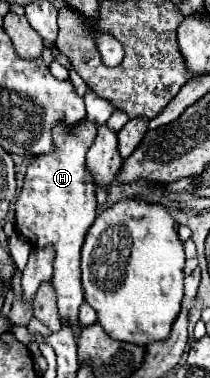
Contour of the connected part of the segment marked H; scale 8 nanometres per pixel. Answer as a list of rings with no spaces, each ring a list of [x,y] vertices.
[[[82,119],[82,125],[78,125],[78,133],[74,133],[74,125],[56,125],[54,153],[38,155],[28,165],[20,197],[16,199],[16,231],[34,247],[44,249],[50,245],[56,251],[52,285],[56,289],[58,313],[62,325],[68,325],[72,329],[76,341],[82,331],[78,311],[84,303],[84,287],[80,281],[80,249],[82,237],[96,217],[96,185],[94,181],[90,181],[90,177],[86,177],[84,171],[84,157],[94,137],[96,127],[86,119]]]

